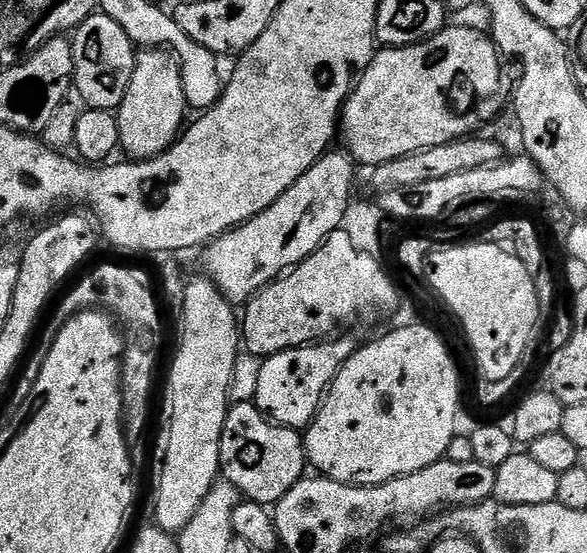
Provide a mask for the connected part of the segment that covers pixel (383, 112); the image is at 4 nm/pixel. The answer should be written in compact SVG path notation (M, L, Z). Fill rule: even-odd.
M447 26L418 44L405 44L403 48L386 46L375 51L372 62L362 69L342 106L340 144L342 140L341 147L350 159L359 165L387 164L432 146L444 146L454 140L473 137L481 133L478 131L485 124L492 123L502 112L503 61L493 39L483 32Z

